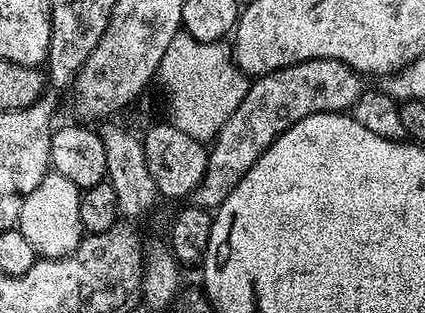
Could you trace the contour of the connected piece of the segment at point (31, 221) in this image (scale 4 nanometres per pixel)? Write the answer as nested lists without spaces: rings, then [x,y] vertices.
[[[50,170],[49,174],[35,185],[35,190],[24,201],[19,220],[19,230],[31,249],[42,259],[58,259],[70,255],[80,245],[83,238],[83,228],[79,217],[82,188],[76,187],[67,177],[58,171]]]

